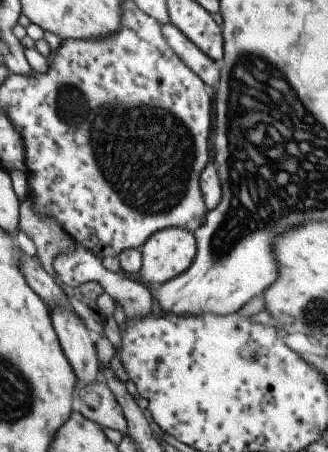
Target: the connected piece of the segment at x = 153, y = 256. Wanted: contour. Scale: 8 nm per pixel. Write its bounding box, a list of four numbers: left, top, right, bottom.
[139,228,195,283]

